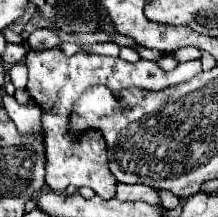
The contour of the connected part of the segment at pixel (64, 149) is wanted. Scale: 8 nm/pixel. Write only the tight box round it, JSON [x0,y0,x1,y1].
[26,49,202,199]

